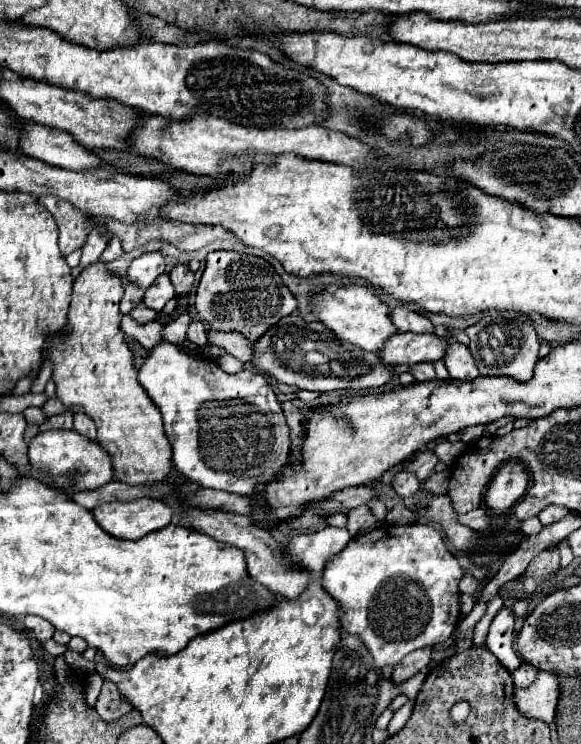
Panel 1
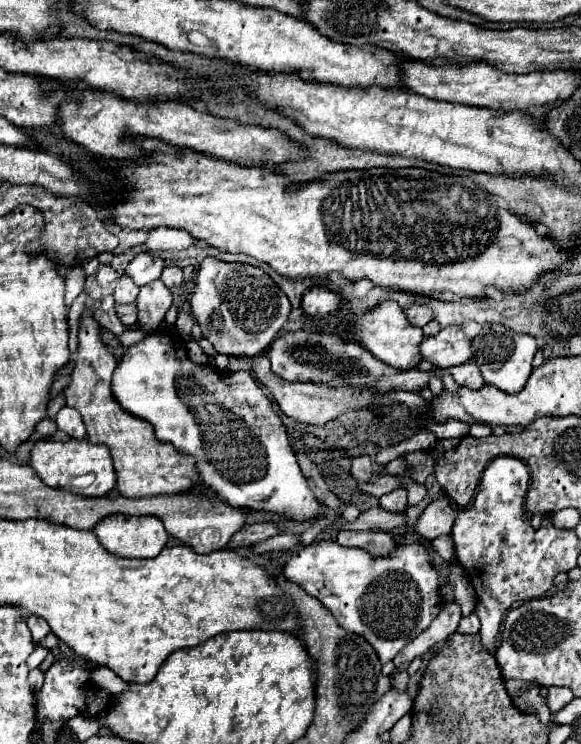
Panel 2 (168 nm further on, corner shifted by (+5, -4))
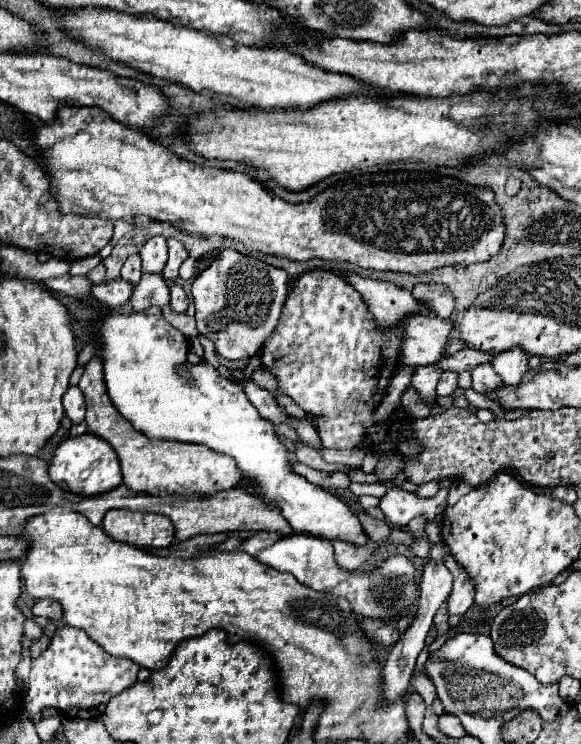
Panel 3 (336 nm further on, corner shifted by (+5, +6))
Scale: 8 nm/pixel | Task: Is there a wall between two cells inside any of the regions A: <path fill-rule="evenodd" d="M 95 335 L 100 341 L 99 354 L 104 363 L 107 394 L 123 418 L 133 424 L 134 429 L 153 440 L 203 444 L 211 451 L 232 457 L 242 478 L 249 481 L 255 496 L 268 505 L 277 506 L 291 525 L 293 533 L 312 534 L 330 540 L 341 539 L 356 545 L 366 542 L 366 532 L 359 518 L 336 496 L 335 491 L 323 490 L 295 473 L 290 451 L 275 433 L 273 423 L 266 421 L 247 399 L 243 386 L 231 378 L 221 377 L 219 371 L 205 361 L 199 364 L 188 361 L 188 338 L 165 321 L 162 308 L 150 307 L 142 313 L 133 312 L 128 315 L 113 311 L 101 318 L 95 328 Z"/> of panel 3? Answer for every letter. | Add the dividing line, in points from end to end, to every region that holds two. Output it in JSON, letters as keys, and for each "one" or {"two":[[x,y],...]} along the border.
{"A":"one"}

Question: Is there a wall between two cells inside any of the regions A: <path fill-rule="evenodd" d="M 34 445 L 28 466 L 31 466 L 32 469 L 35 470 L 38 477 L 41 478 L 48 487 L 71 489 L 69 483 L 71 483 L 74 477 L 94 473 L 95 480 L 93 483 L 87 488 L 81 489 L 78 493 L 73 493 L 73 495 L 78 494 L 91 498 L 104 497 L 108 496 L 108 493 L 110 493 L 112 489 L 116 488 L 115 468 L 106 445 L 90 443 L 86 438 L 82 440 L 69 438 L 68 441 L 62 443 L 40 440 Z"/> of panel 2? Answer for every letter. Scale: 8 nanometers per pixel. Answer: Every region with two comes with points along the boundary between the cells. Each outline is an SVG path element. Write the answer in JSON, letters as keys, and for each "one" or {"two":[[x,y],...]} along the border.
{"A":"one"}

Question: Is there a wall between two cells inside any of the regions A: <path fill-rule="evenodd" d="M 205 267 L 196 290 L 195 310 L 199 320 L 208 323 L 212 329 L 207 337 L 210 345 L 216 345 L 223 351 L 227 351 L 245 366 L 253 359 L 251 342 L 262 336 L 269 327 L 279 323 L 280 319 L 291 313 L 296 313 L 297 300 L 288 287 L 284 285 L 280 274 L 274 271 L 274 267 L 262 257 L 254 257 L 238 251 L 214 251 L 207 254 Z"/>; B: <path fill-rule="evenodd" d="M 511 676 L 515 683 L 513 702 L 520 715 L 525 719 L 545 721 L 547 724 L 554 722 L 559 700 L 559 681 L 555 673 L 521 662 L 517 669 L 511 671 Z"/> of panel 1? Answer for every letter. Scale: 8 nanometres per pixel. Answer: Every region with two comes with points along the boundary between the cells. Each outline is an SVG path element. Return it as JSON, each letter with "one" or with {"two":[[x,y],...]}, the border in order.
{"A":{"two":[[212,329],[240,332],[250,342]]},"B":{"two":[[537,669],[531,683],[515,687]]}}

